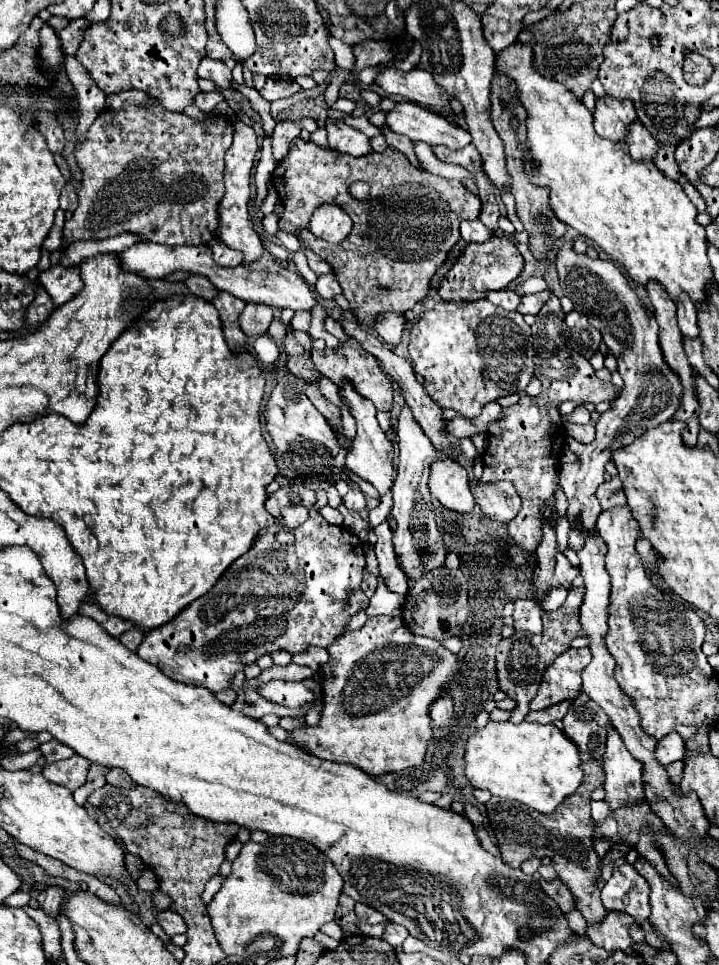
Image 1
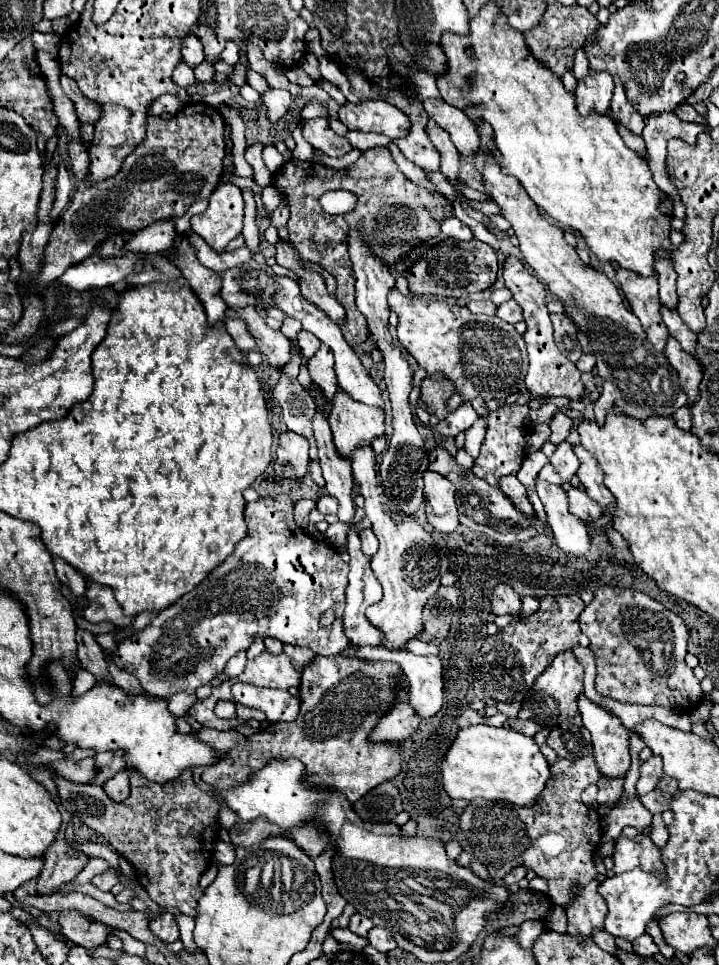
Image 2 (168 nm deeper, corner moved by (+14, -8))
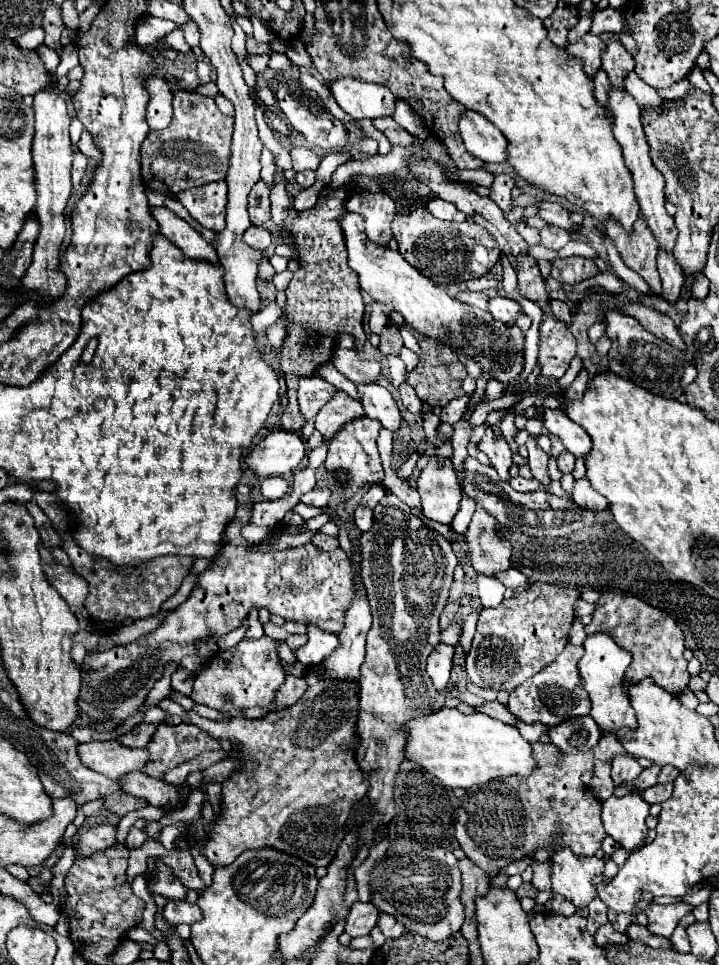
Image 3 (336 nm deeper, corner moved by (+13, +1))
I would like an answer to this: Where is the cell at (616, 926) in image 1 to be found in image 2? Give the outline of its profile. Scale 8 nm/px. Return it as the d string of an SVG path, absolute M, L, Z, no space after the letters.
M592 880L584 888L576 890L578 898L566 908L568 914L568 934L574 938L592 938L592 930L602 930L606 920L606 904L596 892L598 882Z

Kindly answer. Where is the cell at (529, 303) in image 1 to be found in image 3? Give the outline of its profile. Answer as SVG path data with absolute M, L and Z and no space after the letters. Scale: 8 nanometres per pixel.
M491 297L489 299L489 313L493 315L495 321L509 323L517 317L519 303L513 299L507 299L507 297Z

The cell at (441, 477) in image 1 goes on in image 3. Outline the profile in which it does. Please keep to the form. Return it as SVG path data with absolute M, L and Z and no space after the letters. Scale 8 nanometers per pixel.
M431 457L417 479L423 515L437 523L451 523L461 501L461 489L451 459Z

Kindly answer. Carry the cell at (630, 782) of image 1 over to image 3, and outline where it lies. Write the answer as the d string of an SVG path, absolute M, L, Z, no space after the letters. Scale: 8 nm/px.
M607 633L587 635L587 639L583 641L583 647L585 647L585 655L579 661L579 671L583 677L583 687L589 693L591 703L593 703L589 715L595 719L595 723L599 725L601 731L617 733L617 729L621 729L621 727L635 729L635 725L637 725L635 713L633 713L627 693L623 691L623 677L633 659L631 653L627 649L621 649L613 641L613 637L609 637Z

